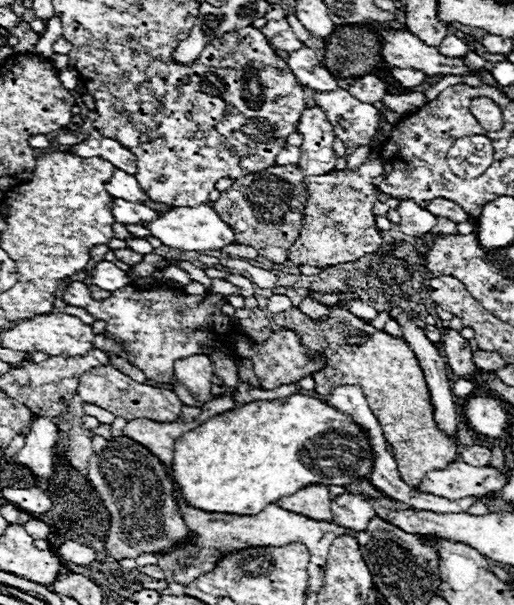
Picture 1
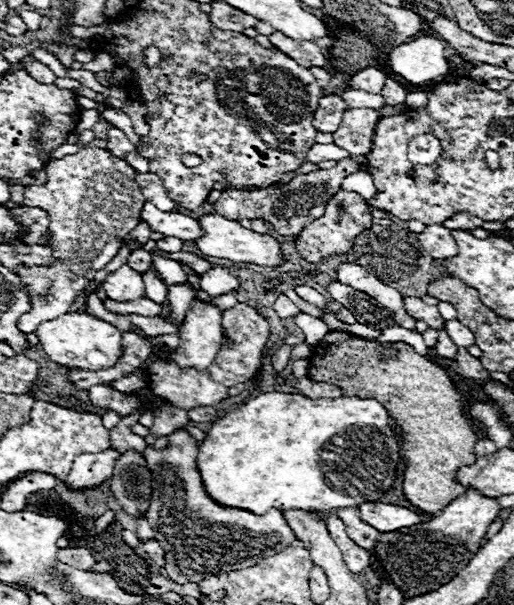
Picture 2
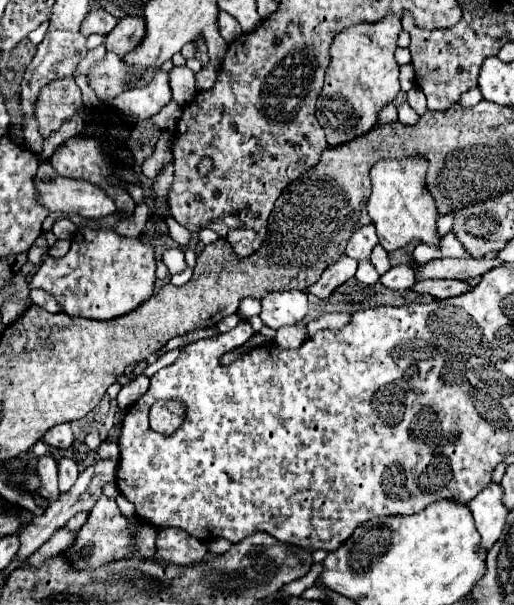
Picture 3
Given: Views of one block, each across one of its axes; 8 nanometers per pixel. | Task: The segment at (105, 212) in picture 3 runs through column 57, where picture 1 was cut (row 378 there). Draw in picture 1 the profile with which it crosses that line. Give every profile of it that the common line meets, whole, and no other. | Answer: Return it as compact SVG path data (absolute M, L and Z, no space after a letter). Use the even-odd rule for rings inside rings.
M194 354L174 362L174 378L178 380L176 396L186 406L202 406L212 400L210 380L214 376L214 366L210 356ZM182 388L182 390L180 390Z

